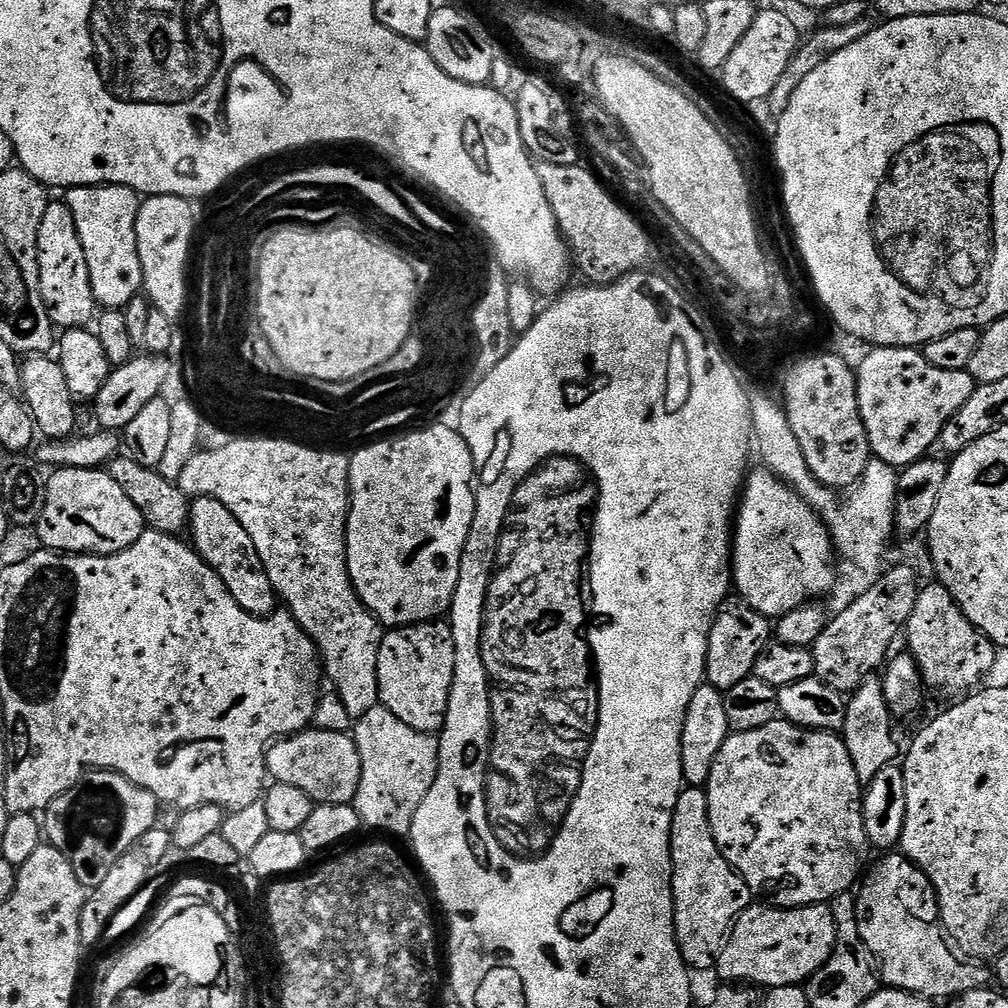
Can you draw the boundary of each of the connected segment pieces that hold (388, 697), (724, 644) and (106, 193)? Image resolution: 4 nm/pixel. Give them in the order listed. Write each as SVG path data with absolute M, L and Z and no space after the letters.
M443 619L385 631L378 650L380 704L388 708L390 714L402 718L406 726L414 726L414 730L439 733L446 722L455 665L452 625Z
M742 599L723 600L712 618L708 635L706 666L704 667L707 683L717 688L719 692L730 690L730 686L738 686L738 682L753 675L758 654L764 652L773 636L774 628L769 617L758 614L758 610L754 610Z
M117 184L69 188L66 196L68 209L74 214L74 226L78 226L78 238L82 238L92 296L101 309L123 310L135 296L141 295L144 287L136 233L141 197L133 188Z

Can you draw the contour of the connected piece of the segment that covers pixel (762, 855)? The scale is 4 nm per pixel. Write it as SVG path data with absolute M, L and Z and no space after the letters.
M783 718L771 720L766 726L758 726L758 730L732 732L722 750L718 750L718 758L714 758L706 791L710 802L710 830L714 834L714 842L718 842L718 850L722 850L726 862L730 862L732 869L744 879L753 897L778 908L805 908L807 904L828 904L843 892L849 891L853 887L851 884L855 885L861 879L866 868L864 855L870 852L864 829L862 785L854 774L854 764L850 762L850 754L843 739L837 733L800 728Z

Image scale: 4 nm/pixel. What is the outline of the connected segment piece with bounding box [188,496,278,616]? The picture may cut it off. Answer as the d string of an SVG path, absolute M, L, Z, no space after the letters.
M209 496L195 497L189 505L189 534L191 543L200 557L222 578L227 592L252 616L269 616L277 609L278 600L266 568L251 541L234 514Z

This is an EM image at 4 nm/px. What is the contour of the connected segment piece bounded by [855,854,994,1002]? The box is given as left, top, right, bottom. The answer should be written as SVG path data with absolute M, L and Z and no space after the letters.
M903 854L881 856L884 857L873 868L871 865L867 869L859 885L860 892L855 893L858 934L862 934L869 956L878 965L879 979L889 988L913 992L937 1002L948 1002L967 992L989 987L994 980L993 969L980 962L965 962L950 943L940 923L940 903L936 901L936 891L930 878L926 878L924 871Z

